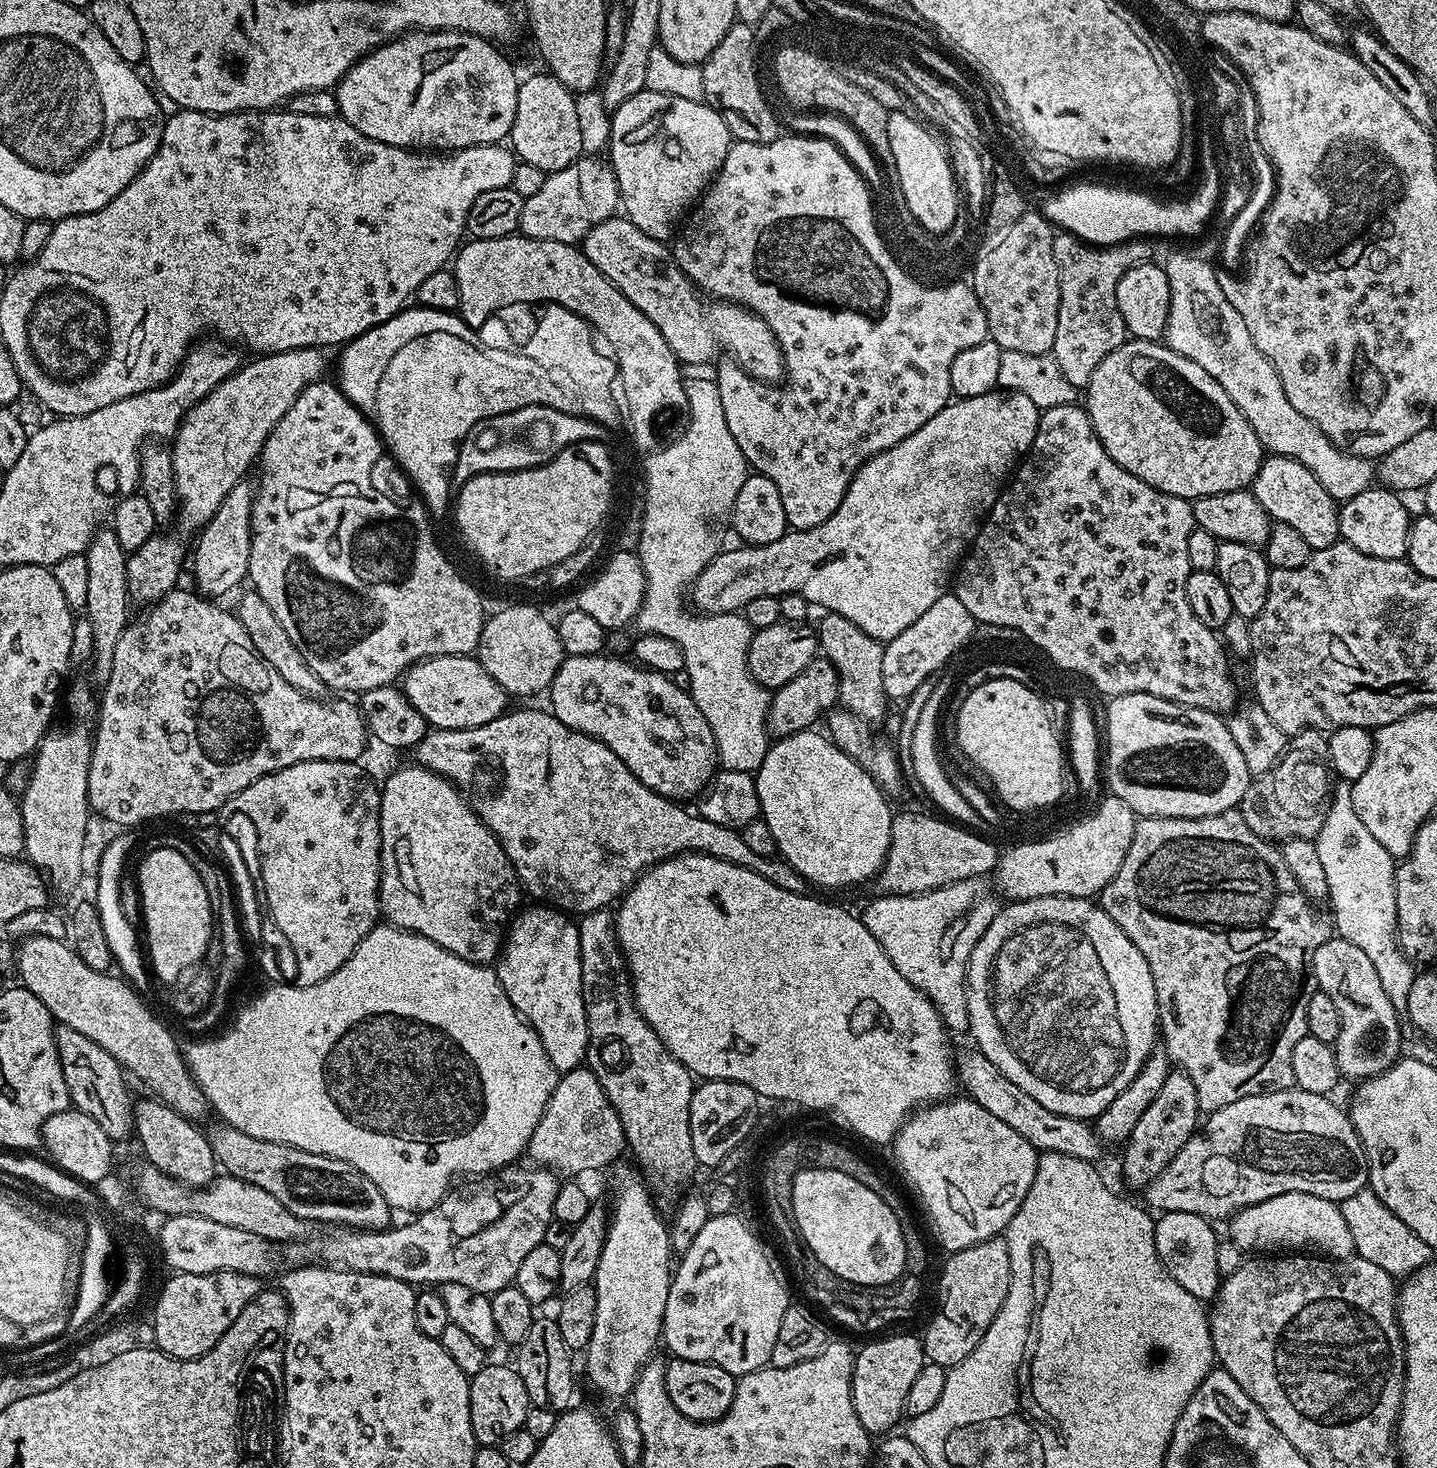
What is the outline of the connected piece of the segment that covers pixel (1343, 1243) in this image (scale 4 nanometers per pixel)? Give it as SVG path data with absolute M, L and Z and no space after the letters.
M1291 1192L1266 1198L1266 1202L1240 1209L1226 1227L1227 1235L1245 1254L1315 1254L1329 1260L1345 1260L1356 1251L1339 1203L1318 1198L1318 1194Z

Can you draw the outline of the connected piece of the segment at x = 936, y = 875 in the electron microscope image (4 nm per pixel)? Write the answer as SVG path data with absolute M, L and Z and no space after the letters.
M904 812L893 815L892 833L890 834L890 850L886 854L886 862L880 868L879 876L874 884L885 896L917 896L930 890L938 890L947 884L984 878L995 869L998 851L979 831L969 830L958 823L936 816L923 816L920 812Z

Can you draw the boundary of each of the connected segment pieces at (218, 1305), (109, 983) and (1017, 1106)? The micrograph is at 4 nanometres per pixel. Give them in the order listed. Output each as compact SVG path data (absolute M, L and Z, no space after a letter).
M177 1272L169 1277L156 1296L156 1309L150 1315L150 1321L156 1335L155 1347L179 1360L193 1360L209 1352L218 1342L218 1338L222 1338L226 1330L230 1330L234 1318L242 1314L242 1306L246 1306L246 1302L253 1300L262 1290L261 1281L254 1276L239 1274L203 1276L202 1274Z
M28 936L18 944L19 983L41 1000L57 1025L70 1026L70 1030L86 1034L90 1042L98 1042L106 1054L113 1056L131 1075L133 1072L152 1091L149 1093L153 1097L169 1104L179 1116L199 1121L204 1108L206 1112L204 1092L196 1085L185 1053L176 1045L171 1030L144 1005L143 998L136 993L139 991L127 979L90 970L71 943L61 940L56 936Z
M978 1050L972 1052L957 1051L954 1056L954 1067L956 1070L956 1079L959 1087L965 1088L967 1095L982 1110L990 1110L994 1118L1006 1122L1006 1126L1011 1126L1026 1142L1030 1142L1041 1153L1058 1152L1060 1154L1070 1154L1072 1158L1082 1158L1083 1160L1099 1161L1100 1148L1102 1142L1096 1137L1095 1127L1089 1121L1075 1120L1066 1114L1054 1114L1054 1110L1046 1110L1036 1099L1030 1098L1026 1090L1014 1086L990 1058L986 1058Z

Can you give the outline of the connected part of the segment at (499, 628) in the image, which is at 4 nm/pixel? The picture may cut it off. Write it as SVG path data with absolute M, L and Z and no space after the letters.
M512 604L487 617L475 655L480 664L508 692L509 697L532 696L552 687L554 674L566 658L555 623L532 604Z

